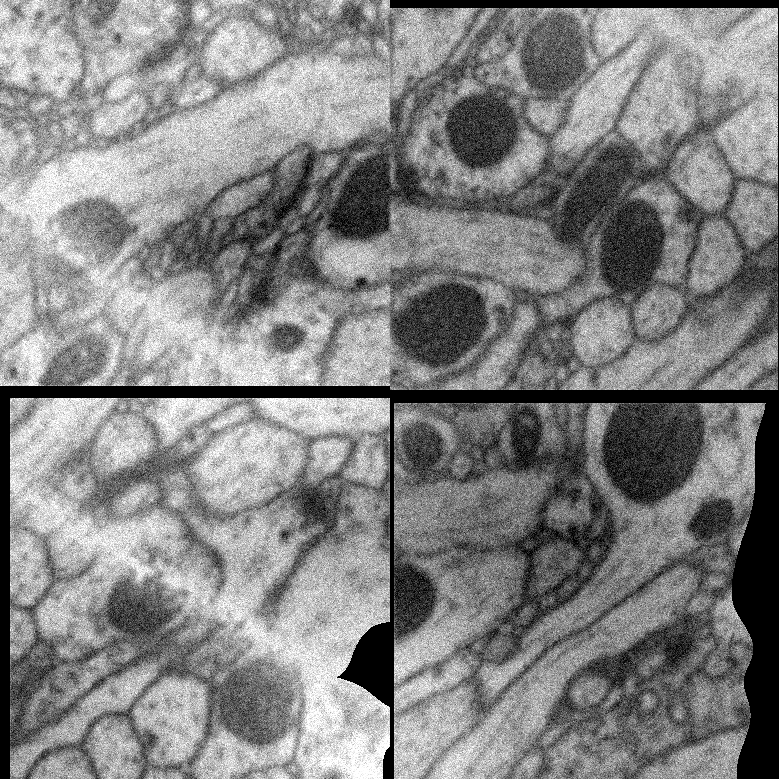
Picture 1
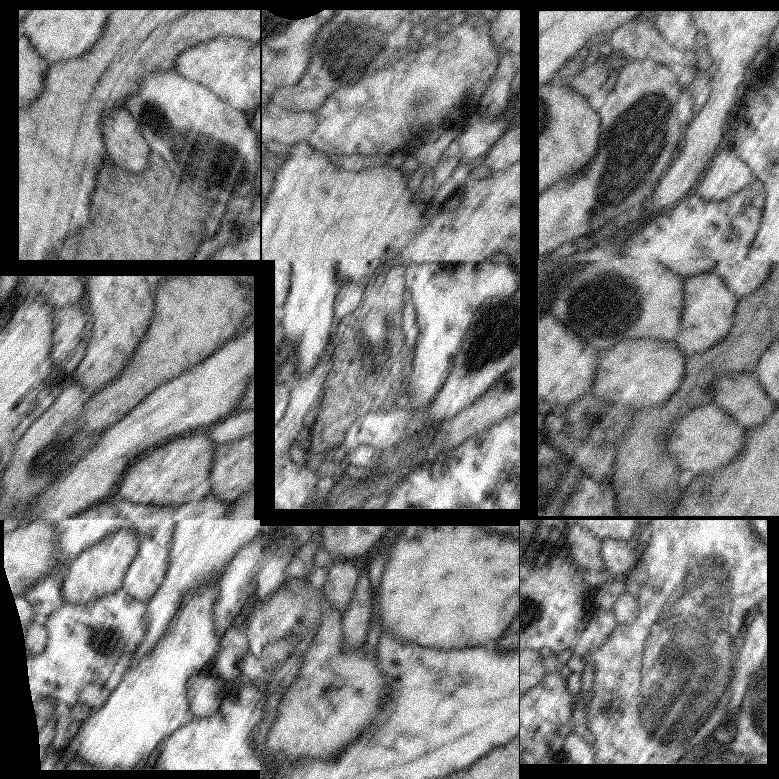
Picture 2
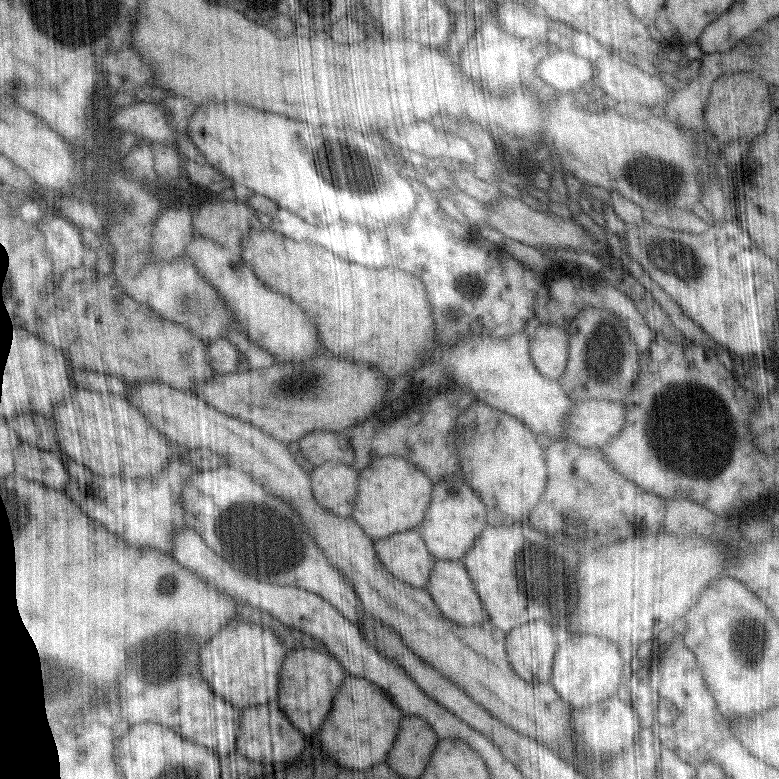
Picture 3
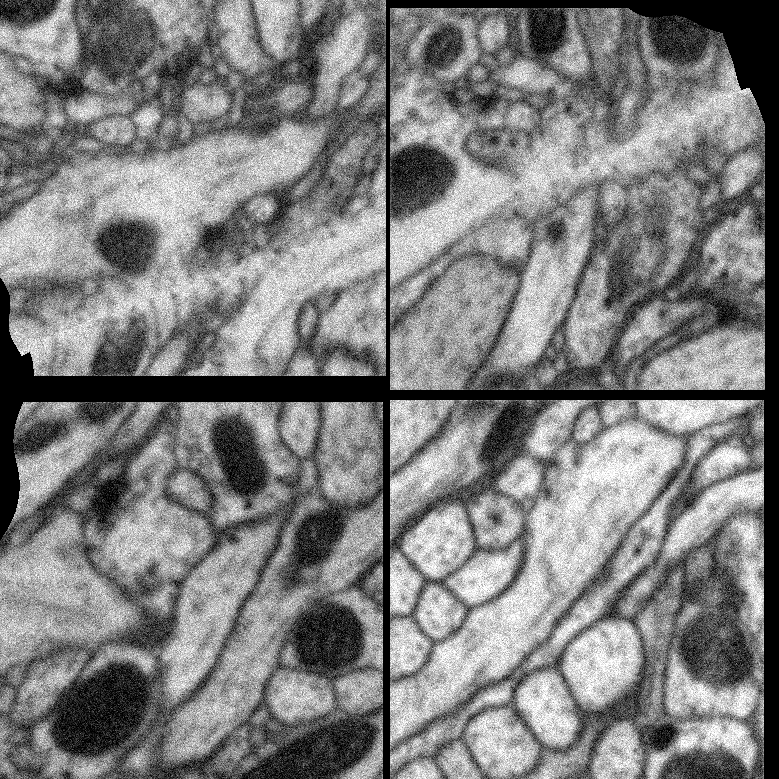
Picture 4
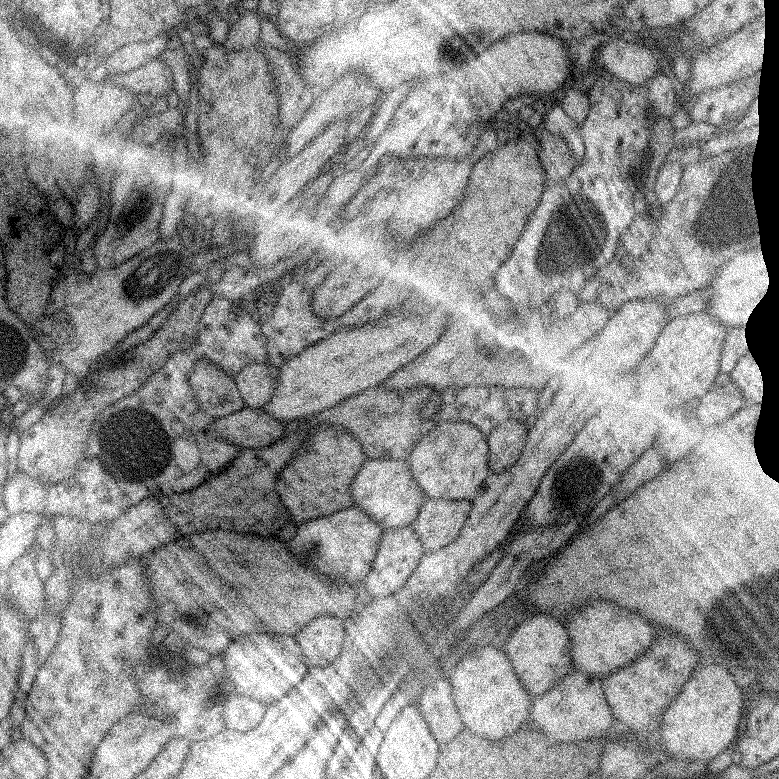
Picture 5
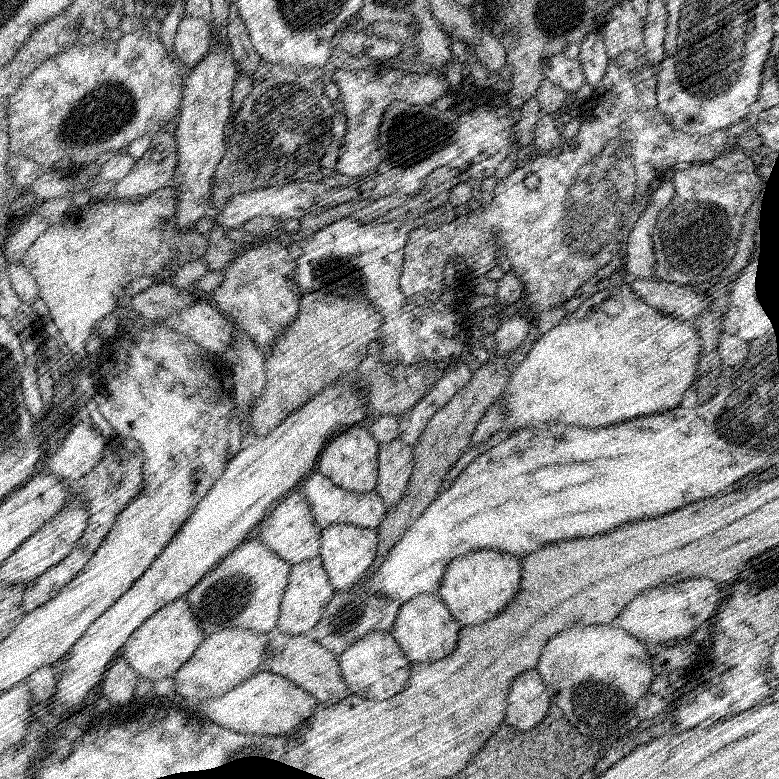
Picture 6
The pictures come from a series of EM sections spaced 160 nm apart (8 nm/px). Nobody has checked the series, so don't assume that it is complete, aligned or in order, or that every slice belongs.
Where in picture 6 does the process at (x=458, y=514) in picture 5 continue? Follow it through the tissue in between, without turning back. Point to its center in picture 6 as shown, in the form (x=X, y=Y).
(x=346, y=553)

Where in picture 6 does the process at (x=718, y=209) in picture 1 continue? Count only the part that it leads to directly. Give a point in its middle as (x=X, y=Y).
(x=292, y=530)

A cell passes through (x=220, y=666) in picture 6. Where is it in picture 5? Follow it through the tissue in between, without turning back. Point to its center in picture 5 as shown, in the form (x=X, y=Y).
(x=322, y=640)

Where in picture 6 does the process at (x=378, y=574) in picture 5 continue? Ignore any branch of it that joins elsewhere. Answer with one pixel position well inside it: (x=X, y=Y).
(x=307, y=592)

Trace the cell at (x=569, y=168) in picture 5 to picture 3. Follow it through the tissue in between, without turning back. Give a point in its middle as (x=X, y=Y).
(x=225, y=222)

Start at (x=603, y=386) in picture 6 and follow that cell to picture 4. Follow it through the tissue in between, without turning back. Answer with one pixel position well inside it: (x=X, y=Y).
(x=716, y=376)

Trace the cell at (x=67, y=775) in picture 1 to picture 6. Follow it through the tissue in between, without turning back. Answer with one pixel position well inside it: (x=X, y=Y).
(x=373, y=669)

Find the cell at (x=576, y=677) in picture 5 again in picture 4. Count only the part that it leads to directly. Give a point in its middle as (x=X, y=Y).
(x=618, y=758)

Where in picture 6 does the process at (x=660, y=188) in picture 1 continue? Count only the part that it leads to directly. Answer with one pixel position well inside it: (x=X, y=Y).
(x=244, y=589)

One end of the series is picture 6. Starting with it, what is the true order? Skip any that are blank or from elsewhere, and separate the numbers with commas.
6, 2, 4, 1, 3, 5

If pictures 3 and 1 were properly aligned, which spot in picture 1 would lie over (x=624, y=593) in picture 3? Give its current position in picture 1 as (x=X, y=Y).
(x=571, y=260)

